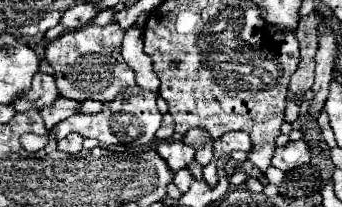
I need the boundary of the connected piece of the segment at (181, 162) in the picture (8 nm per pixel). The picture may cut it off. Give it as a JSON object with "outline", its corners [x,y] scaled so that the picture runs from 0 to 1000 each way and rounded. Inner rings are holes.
{"outline":[[[474,686],[462,696],[456,734],[480,763],[480,783],[497,802],[503,831],[538,812],[567,773],[567,715],[556,715],[538,686]]]}

